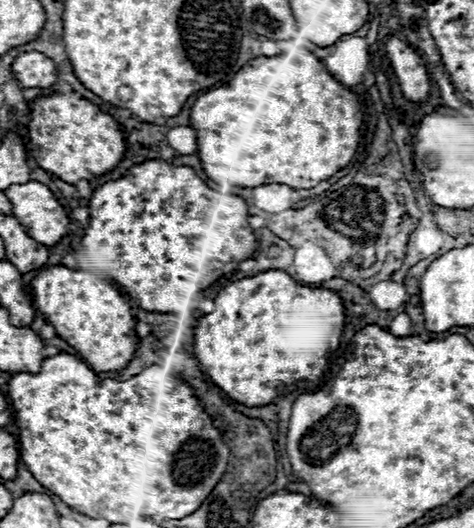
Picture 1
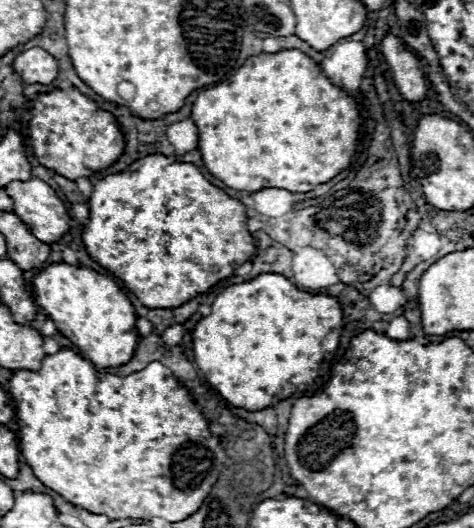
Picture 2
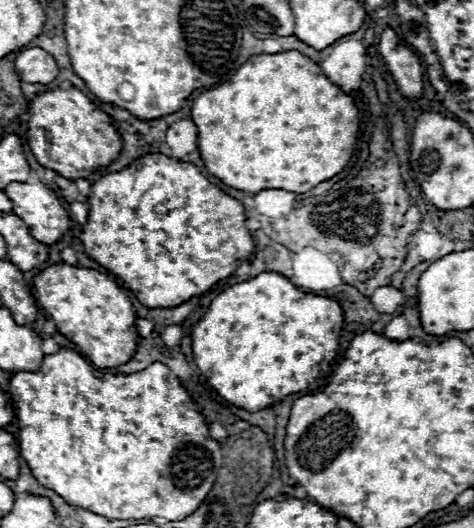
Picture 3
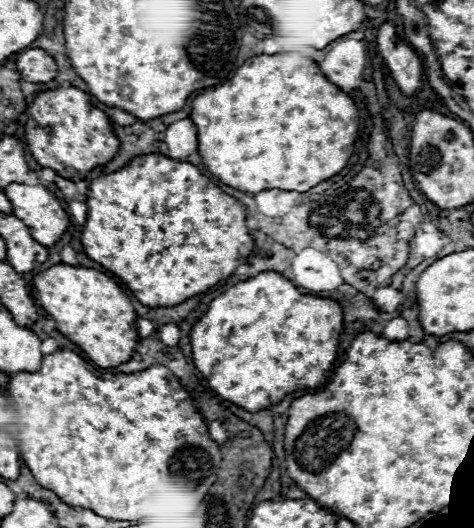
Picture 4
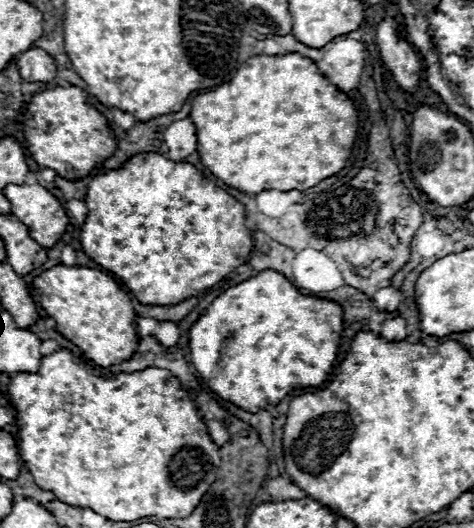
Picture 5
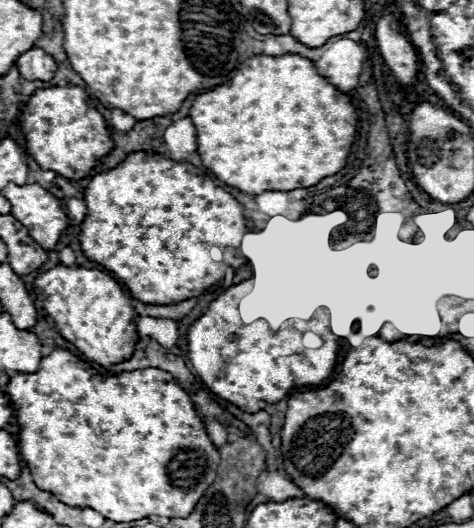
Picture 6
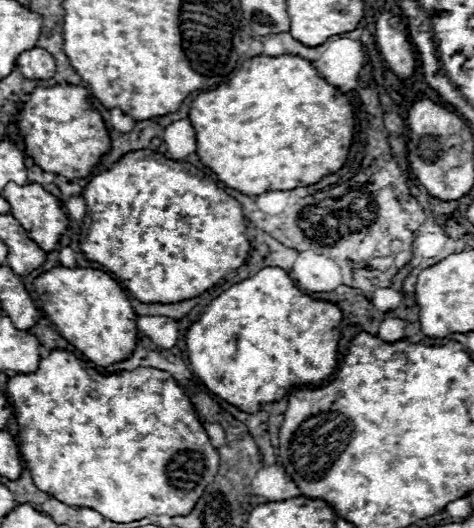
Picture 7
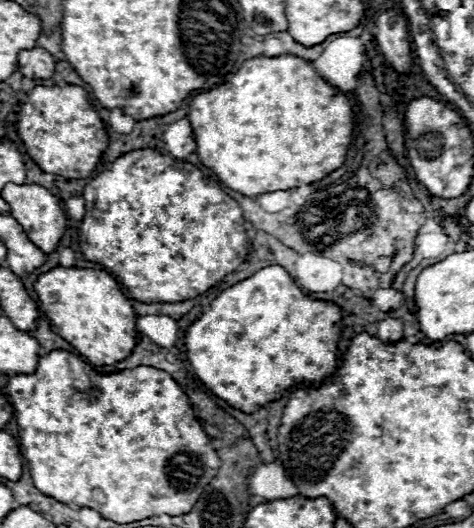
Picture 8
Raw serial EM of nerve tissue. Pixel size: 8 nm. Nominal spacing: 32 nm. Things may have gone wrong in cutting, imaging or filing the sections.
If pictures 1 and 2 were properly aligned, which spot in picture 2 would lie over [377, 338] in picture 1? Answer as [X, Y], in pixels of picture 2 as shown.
[376, 342]

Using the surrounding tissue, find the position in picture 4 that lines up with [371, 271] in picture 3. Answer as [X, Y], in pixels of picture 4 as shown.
[371, 271]

